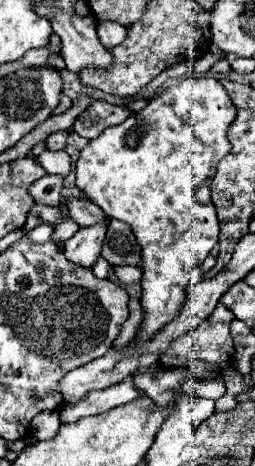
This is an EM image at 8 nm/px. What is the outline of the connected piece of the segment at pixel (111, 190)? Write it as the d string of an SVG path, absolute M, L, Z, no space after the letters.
M186 78L160 96L148 100L148 106L130 114L124 122L108 126L98 138L82 148L76 162L76 184L84 190L88 200L96 202L106 216L124 220L136 234L142 246L142 322L138 326L138 340L148 342L168 322L172 322L188 296L188 272L196 270L214 244L218 242L218 218L210 202L210 180L216 174L216 164L232 152L228 128L236 118L236 108L228 98L224 86L216 78Z

